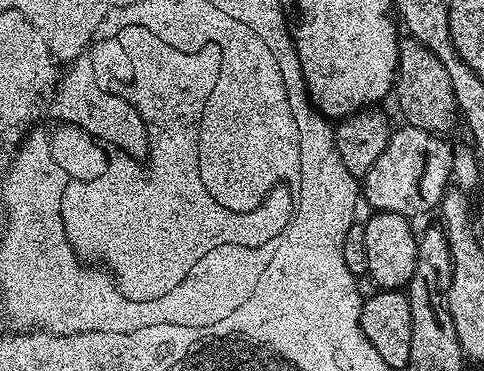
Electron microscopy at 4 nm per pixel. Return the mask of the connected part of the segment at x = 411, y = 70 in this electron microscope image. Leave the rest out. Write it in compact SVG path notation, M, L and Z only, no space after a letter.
M403 37L398 44L398 72L394 77L394 97L400 108L403 121L422 131L432 131L439 136L448 134L458 122L455 93L452 92L451 77L440 64L440 60L424 44L414 38Z

